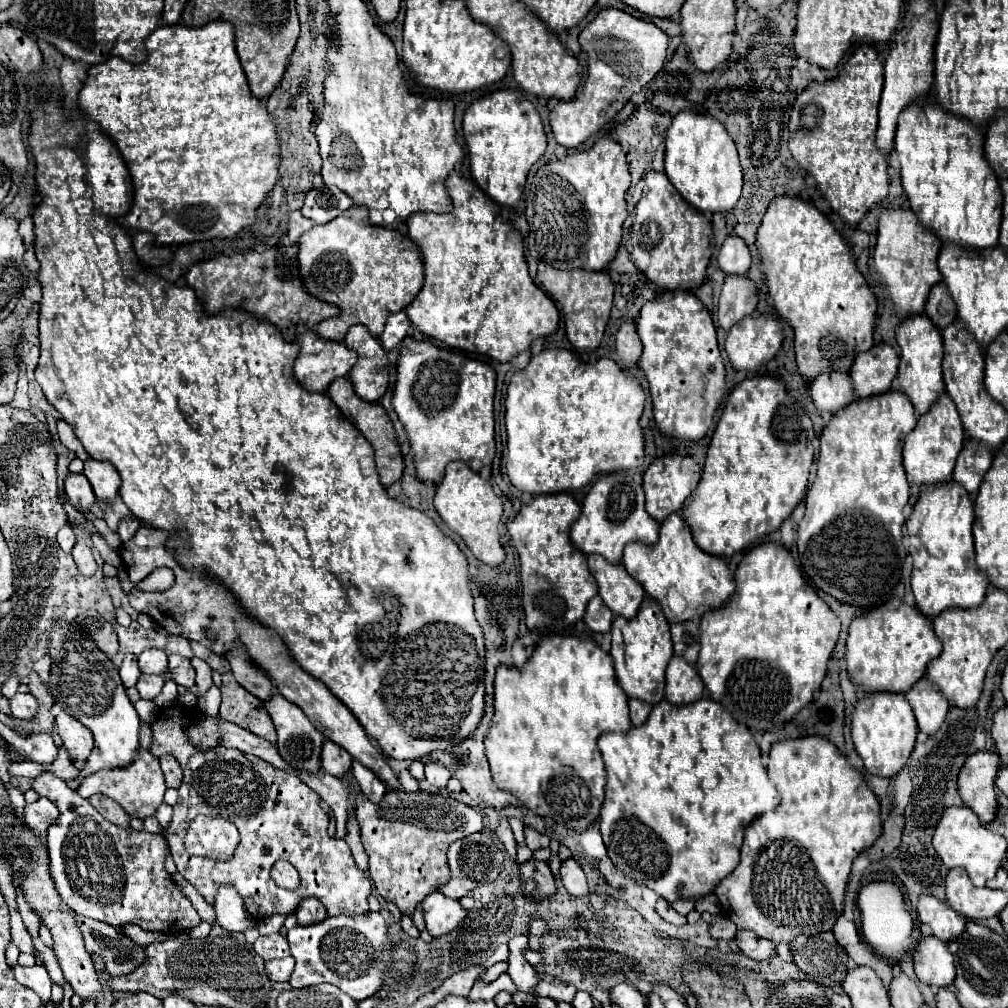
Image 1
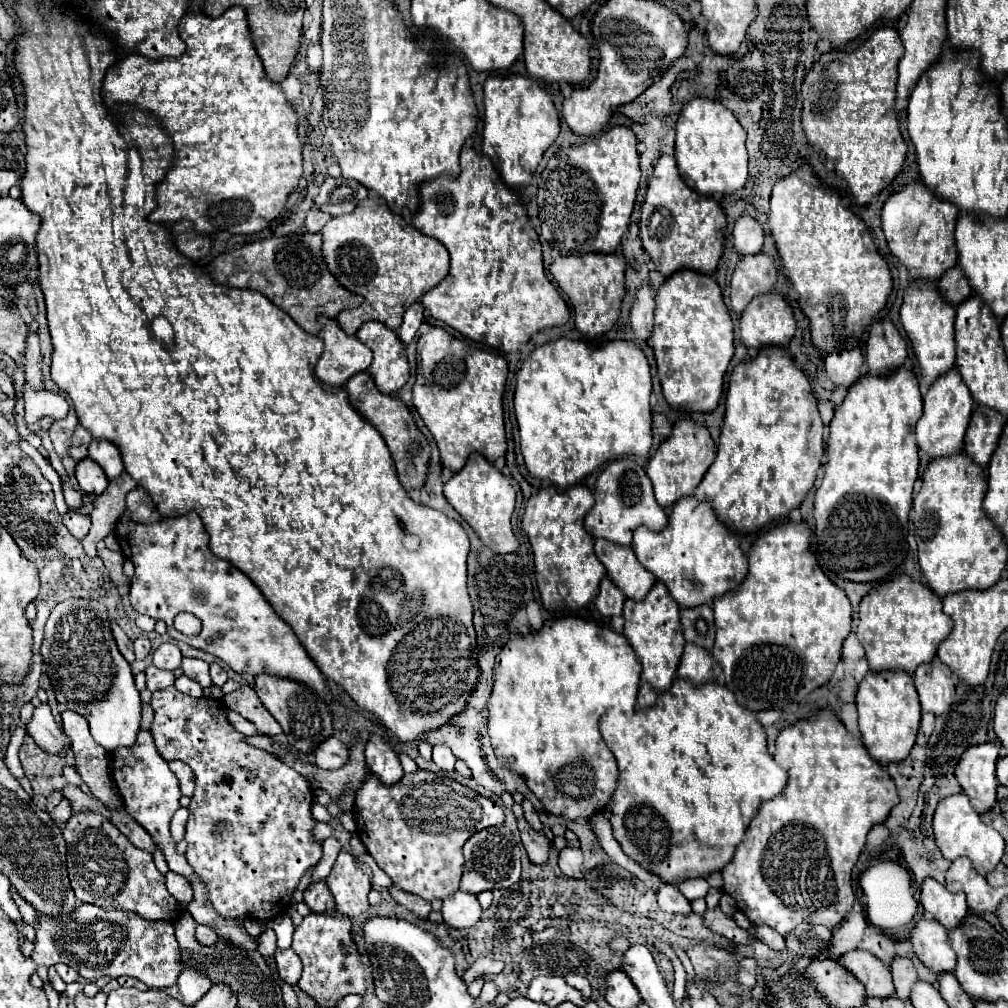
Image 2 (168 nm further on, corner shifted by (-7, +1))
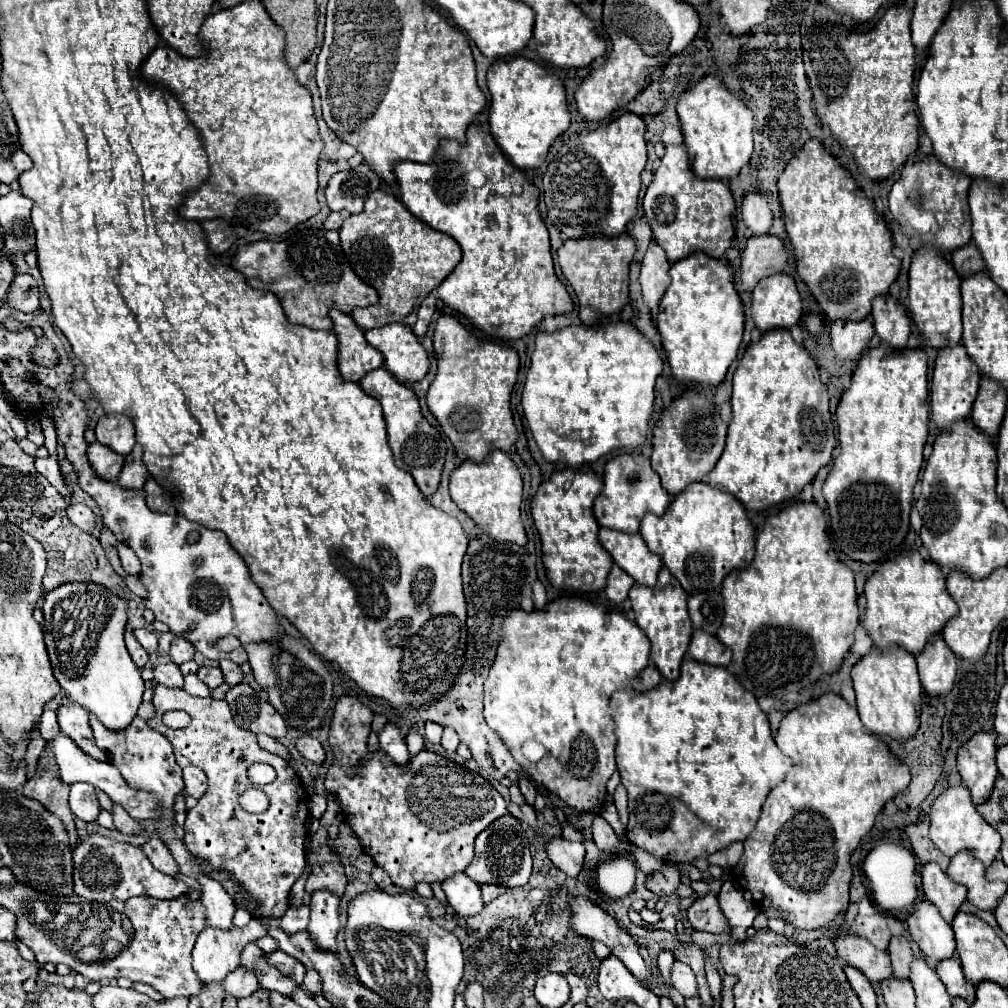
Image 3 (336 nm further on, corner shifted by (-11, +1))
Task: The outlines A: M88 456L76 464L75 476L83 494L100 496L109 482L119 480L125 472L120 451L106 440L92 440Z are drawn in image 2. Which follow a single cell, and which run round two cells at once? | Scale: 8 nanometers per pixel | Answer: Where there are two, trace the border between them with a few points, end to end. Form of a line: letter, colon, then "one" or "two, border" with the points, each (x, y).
A: two, border (87, 458), (91, 459), (103, 471), (108, 482)

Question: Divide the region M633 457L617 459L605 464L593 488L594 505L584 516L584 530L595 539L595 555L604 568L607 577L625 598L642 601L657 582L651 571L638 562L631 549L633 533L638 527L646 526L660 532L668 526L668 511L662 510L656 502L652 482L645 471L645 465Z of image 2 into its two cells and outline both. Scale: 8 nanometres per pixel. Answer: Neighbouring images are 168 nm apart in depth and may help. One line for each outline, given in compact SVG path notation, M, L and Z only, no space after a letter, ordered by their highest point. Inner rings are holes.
M633 457L617 459L605 464L593 488L594 505L584 516L584 530L597 539L604 539L621 545L631 546L633 533L638 527L646 526L660 532L668 526L668 511L662 510L656 502L652 482L645 471L645 465Z
M597 539L595 555L606 568L607 577L625 598L642 601L657 582L651 571L638 562L631 546L621 547L611 541Z

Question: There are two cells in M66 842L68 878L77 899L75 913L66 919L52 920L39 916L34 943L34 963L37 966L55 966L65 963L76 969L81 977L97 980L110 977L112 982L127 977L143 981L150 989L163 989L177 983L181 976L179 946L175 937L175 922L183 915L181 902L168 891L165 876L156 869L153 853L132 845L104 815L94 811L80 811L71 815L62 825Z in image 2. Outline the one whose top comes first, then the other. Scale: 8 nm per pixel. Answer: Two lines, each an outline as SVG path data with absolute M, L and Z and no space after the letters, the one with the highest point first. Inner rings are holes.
M94 811L74 813L61 831L66 842L68 878L79 904L118 909L149 921L173 924L183 915L183 905L168 891L165 876L156 869L153 853L132 845L104 815Z
M77 904L75 913L66 919L52 920L51 917L39 916L37 923L36 943L34 943L34 963L37 966L55 966L65 963L76 969L81 977L97 980L110 977L112 982L127 977L143 981L150 989L163 989L177 983L181 976L179 946L175 937L175 924L169 921L149 921L137 916L136 913L124 912L118 909L102 909L97 905Z

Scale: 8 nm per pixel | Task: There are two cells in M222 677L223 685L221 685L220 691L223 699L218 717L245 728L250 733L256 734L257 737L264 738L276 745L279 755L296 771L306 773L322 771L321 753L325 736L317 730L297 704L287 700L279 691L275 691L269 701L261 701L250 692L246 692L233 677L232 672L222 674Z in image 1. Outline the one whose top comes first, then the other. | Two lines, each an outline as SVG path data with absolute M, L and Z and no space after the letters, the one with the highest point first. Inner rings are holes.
M232 672L222 674L222 677L220 691L223 699L218 717L276 745L278 737L275 726L263 706L263 701L246 692Z
M275 691L269 701L263 701L263 706L275 726L278 737L276 748L278 748L279 755L298 772L320 773L322 771L321 753L325 740L324 734L317 730L297 704L287 700L279 691Z

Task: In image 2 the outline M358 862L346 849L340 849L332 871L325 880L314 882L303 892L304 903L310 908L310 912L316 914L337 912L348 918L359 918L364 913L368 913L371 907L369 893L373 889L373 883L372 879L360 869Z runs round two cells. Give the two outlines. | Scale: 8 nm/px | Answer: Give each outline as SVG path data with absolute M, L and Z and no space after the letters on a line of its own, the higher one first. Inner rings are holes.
M341 848L332 871L325 878L325 885L335 902L335 912L348 918L359 918L371 907L369 893L373 889L372 879L360 869L358 862Z
M325 880L314 882L303 893L304 903L310 908L310 912L316 914L335 913L332 892L329 892Z

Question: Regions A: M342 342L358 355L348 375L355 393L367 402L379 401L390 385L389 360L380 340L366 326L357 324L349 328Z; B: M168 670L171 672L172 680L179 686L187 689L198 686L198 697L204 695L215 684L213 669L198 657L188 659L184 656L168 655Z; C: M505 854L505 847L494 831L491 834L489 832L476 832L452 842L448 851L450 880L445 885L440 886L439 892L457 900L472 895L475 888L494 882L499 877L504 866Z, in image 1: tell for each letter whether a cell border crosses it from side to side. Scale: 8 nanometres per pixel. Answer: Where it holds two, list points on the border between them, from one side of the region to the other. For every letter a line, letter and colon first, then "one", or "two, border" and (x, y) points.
A: one
B: two, border (191, 659), (190, 664), (195, 671), (196, 684)
C: one

